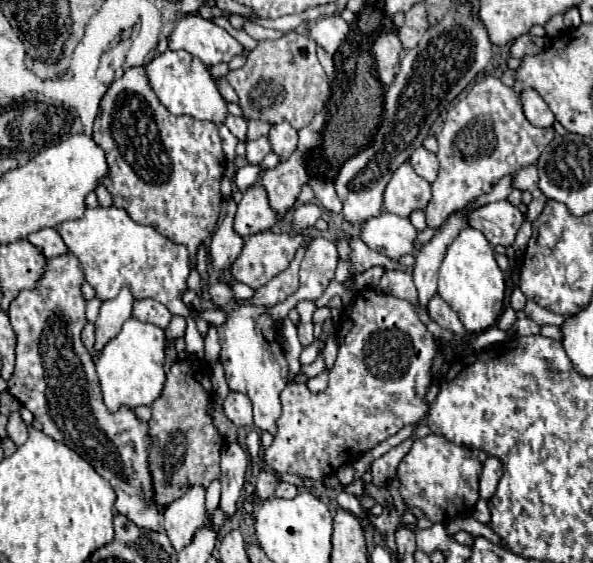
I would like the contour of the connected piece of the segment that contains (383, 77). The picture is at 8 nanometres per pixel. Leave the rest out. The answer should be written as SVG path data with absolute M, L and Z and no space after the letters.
M395 32L381 34L377 38L375 46L373 46L373 56L377 60L379 80L383 82L385 88L389 88L393 84L393 80L395 80L401 52L403 52L403 48L401 48L401 42L399 42L399 38L397 38Z

